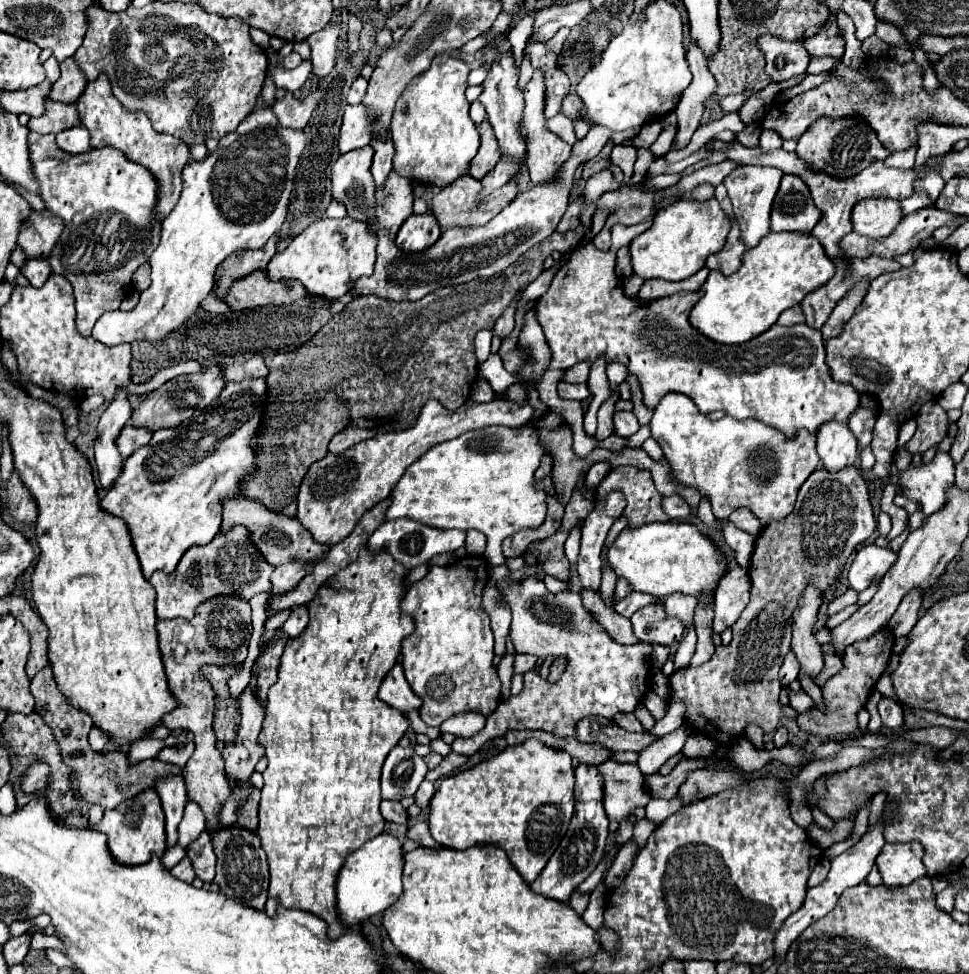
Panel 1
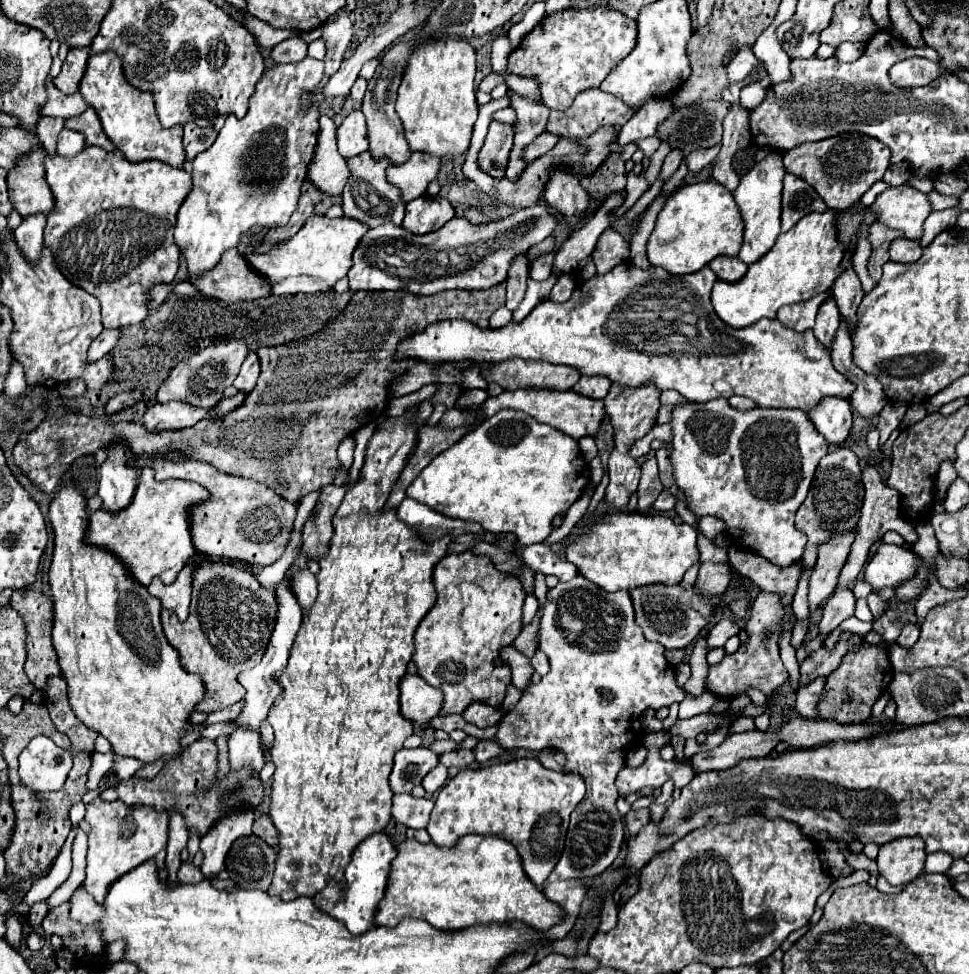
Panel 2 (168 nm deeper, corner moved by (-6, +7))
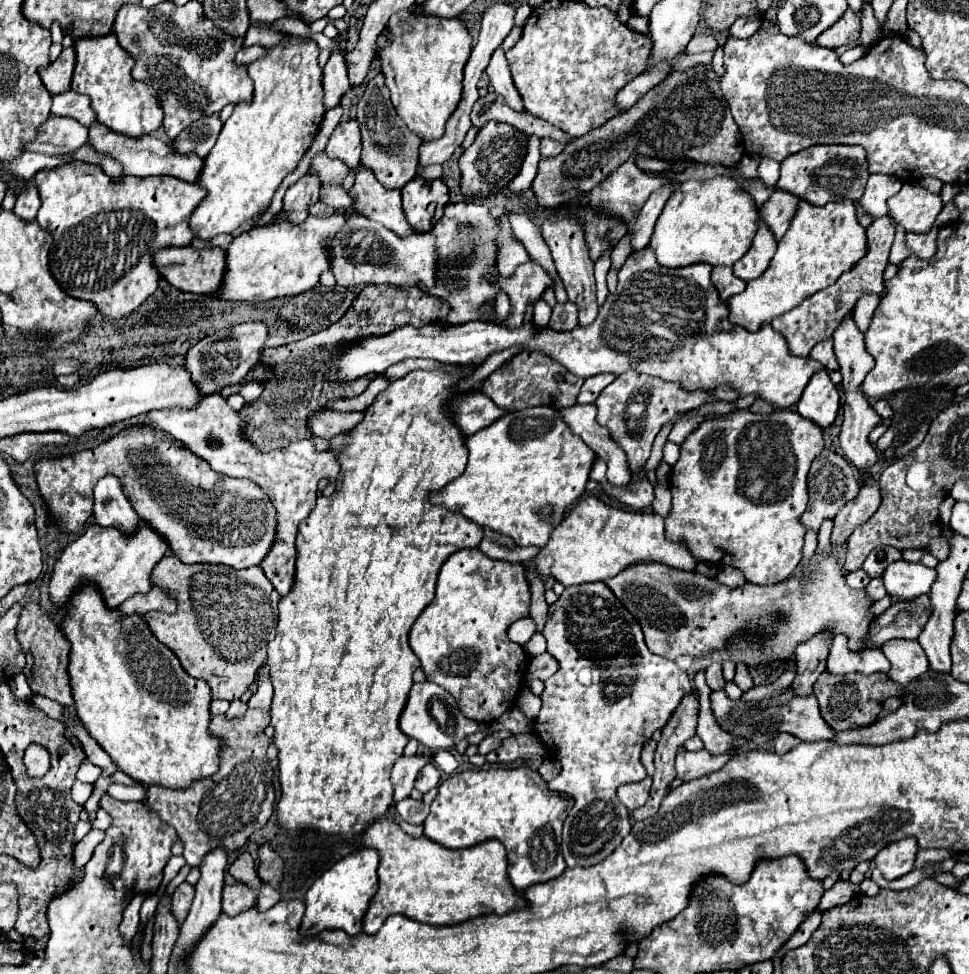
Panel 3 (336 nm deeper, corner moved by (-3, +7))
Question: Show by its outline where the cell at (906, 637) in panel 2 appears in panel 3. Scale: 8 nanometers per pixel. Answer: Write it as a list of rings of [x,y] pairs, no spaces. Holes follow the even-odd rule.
[[[892,639],[882,645],[882,651],[892,665],[888,677],[894,683],[908,685],[912,679],[918,679],[924,671],[928,671],[928,659],[918,641]]]

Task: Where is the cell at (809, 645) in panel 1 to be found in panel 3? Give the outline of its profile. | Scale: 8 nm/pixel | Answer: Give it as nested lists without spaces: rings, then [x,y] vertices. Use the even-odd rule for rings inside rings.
[[[864,485],[856,499],[848,501],[842,511],[834,517],[834,531],[832,531],[832,543],[834,545],[846,545],[852,527],[858,527],[864,523],[870,515],[876,513],[876,509],[882,503],[882,491],[878,485]]]

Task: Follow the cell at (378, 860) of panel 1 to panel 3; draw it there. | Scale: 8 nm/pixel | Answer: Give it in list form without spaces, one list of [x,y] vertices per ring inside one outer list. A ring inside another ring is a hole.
[[[360,849],[356,853],[350,853],[348,857],[336,861],[332,867],[328,867],[306,891],[304,903],[306,913],[300,925],[300,933],[306,937],[318,935],[320,931],[328,929],[344,929],[350,935],[356,935],[362,931],[362,917],[368,909],[370,899],[374,897],[378,889],[378,853],[374,849]]]

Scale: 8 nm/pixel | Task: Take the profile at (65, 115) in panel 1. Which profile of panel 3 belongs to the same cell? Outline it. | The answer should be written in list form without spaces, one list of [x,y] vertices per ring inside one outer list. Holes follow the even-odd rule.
[[[92,123],[92,127],[90,127],[90,145],[98,153],[112,155],[112,159],[116,159],[124,165],[126,175],[136,175],[136,177],[172,175],[176,179],[196,183],[196,175],[200,175],[200,167],[204,167],[204,157],[200,157],[196,153],[178,153],[174,147],[166,145],[164,141],[160,141],[152,135],[144,135],[144,139],[128,139],[126,135],[116,135],[114,131],[100,127],[100,123]]]

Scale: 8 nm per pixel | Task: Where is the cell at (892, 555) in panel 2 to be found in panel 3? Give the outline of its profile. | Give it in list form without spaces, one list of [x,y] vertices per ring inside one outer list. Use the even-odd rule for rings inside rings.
[[[896,561],[888,565],[882,579],[890,595],[900,599],[916,599],[930,593],[932,583],[936,581],[936,569],[928,569],[920,563]]]

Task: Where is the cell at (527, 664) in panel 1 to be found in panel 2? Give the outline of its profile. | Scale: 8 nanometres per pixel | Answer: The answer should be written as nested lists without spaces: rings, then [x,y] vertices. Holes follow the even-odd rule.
[[[535,651],[535,653],[533,653],[531,665],[533,665],[533,669],[535,669],[539,675],[545,675],[545,673],[549,671],[549,661],[547,661],[547,657],[545,657],[541,651]]]

